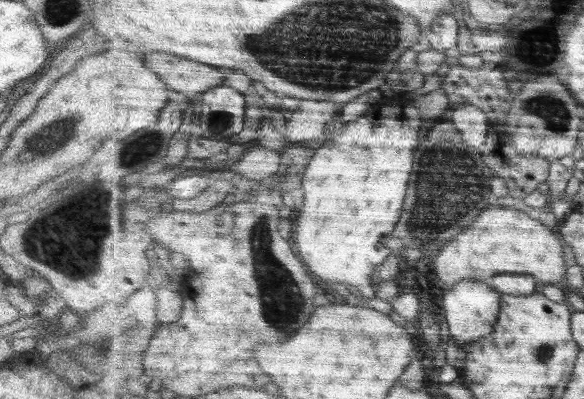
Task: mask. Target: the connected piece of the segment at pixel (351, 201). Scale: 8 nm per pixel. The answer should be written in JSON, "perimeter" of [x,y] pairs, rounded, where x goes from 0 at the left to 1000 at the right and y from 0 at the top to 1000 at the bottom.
{"perimeter":[[[695,246],[690,271],[707,271],[707,296],[656,291],[652,271],[642,266],[611,306],[598,306],[587,321],[587,346],[574,346],[560,366],[553,366],[524,431],[519,456],[522,504],[515,521],[509,521],[509,544],[515,546],[509,554],[509,594],[500,604],[512,639],[529,662],[529,677],[550,702],[563,707],[557,717],[550,712],[560,727],[565,727],[563,717],[568,712],[582,707],[592,717],[606,717],[632,747],[646,744],[639,722],[642,682],[676,629],[663,617],[666,607],[659,607],[659,596],[666,596],[687,556],[690,511],[697,496],[697,471],[711,406],[711,376],[717,361],[721,296],[714,266],[704,266],[702,246]]]}

